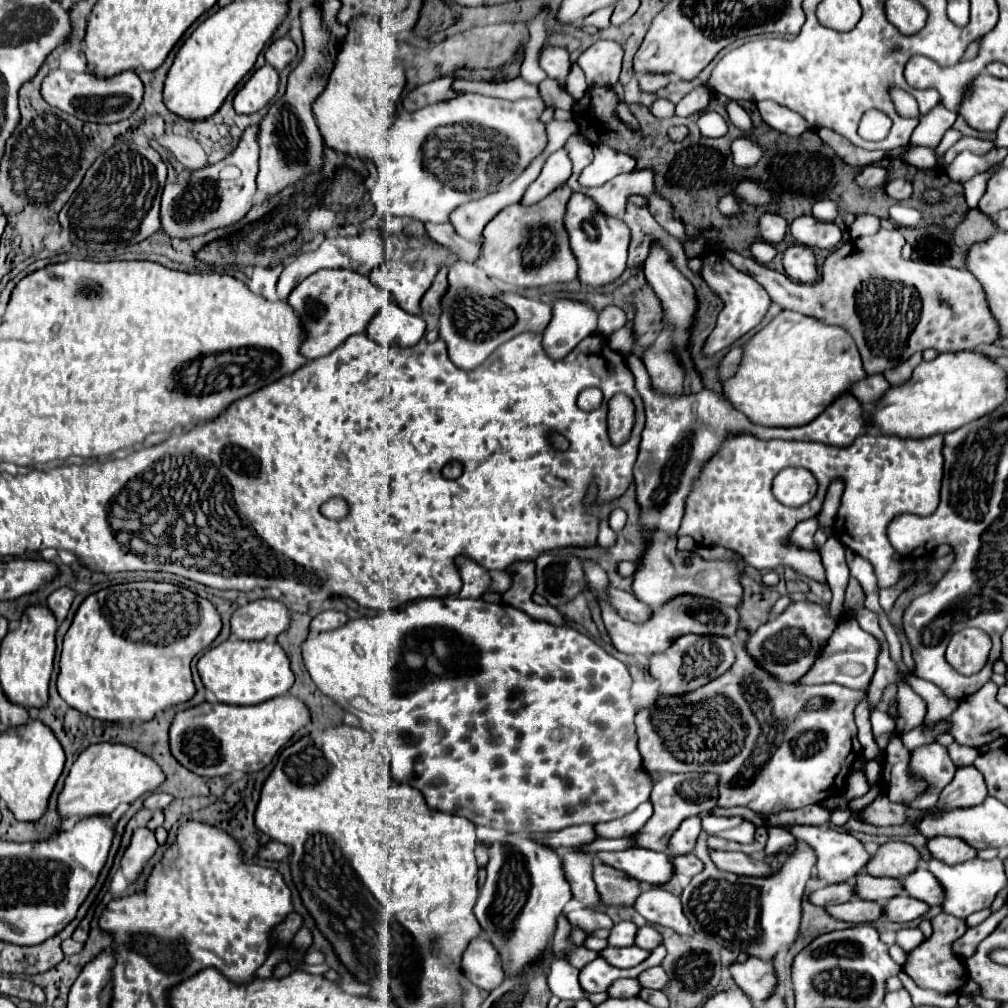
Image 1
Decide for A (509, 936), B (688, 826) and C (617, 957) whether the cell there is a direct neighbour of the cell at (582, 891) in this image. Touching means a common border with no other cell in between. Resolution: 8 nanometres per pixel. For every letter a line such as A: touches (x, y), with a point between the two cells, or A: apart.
A: touches (564, 872)
B: apart
C: apart

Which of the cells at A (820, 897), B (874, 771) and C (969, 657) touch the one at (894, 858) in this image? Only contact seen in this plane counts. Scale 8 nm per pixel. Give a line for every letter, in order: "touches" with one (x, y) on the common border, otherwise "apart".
A: apart
B: apart
C: apart

